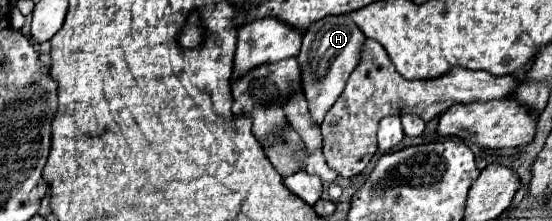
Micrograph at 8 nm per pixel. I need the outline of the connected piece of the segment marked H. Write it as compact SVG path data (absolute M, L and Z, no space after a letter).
M329 16L325 20L319 20L313 24L305 36L303 46L297 56L303 72L303 90L305 98L309 102L309 112L315 124L321 124L325 118L325 112L335 104L337 96L343 92L345 82L349 74L357 68L361 62L361 52L365 44L365 34L353 24L351 16Z

